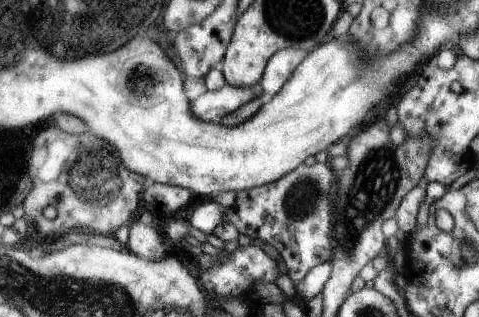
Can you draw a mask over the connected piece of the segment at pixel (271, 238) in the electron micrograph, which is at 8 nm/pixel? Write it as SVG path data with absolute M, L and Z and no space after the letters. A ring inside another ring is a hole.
M329 162L313 166L303 163L276 182L238 192L221 192L212 201L223 208L223 220L233 224L240 235L273 246L280 253L285 273L297 284L311 268L329 261L333 254L331 204L336 174Z

